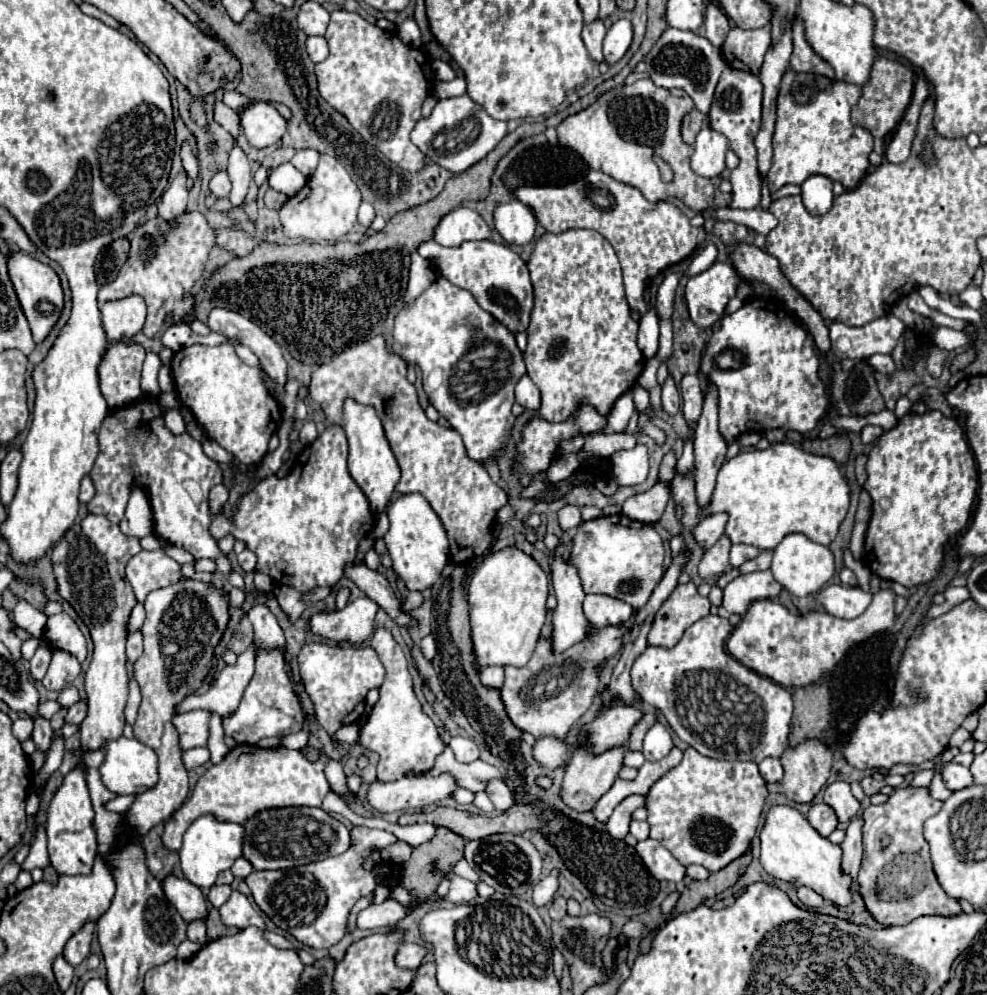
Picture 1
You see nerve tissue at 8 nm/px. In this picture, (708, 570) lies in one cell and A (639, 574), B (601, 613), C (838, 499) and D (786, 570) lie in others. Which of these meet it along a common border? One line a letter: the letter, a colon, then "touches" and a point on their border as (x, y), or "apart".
A: apart
B: apart
C: touches (728, 538)
D: apart

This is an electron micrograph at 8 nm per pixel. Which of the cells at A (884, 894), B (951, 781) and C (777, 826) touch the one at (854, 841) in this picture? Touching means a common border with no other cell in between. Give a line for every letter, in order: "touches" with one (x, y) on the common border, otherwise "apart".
A: touches (862, 848)
B: apart
C: touches (840, 864)

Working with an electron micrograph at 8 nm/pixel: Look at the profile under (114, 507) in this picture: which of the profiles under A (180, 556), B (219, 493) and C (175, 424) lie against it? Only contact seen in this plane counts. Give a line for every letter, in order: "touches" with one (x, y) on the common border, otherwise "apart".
A: touches (186, 550)
B: touches (209, 500)
C: touches (169, 429)

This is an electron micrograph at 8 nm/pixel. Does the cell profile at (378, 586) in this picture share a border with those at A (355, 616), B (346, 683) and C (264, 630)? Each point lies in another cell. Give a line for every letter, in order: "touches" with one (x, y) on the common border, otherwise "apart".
A: touches (374, 600)
B: apart
C: apart

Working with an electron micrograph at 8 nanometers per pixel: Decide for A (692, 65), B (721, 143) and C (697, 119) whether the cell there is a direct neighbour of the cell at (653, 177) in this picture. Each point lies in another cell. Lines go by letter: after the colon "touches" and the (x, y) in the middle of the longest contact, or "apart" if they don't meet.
A: touches (658, 85)
B: touches (693, 170)
C: touches (680, 129)

